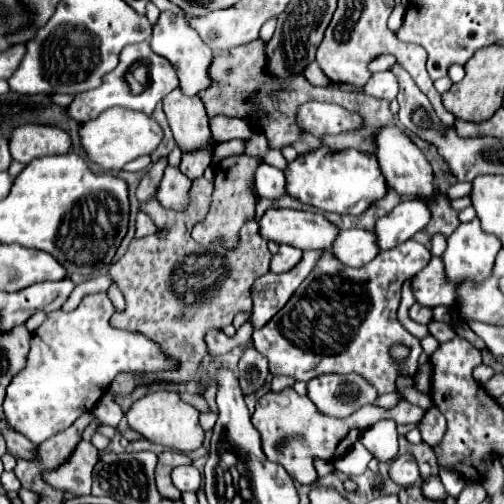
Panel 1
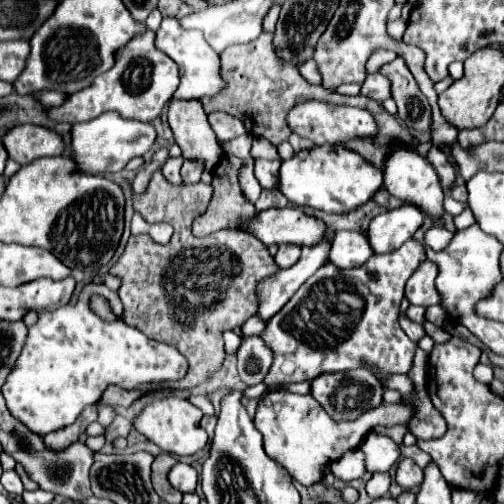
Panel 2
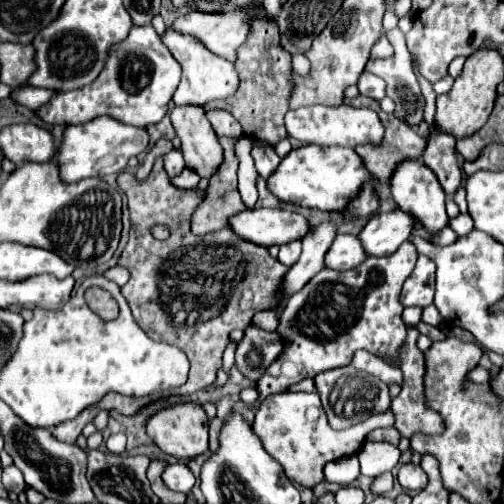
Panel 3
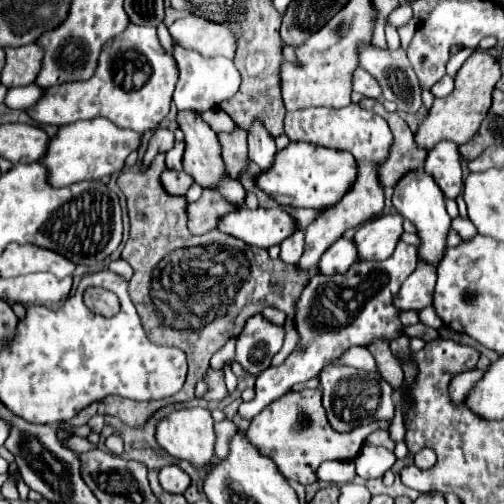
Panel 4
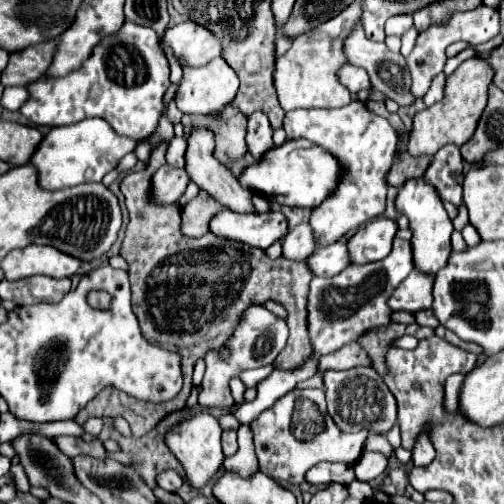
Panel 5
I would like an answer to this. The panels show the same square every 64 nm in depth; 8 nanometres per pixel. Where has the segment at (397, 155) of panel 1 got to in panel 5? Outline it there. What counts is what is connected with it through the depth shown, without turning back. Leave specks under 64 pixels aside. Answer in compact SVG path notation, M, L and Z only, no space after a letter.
M424 178L422 180L406 180L406 184L396 194L396 210L410 220L416 270L426 272L426 274L436 274L448 262L448 256L452 252L450 234L454 230L452 220L448 218L438 192Z

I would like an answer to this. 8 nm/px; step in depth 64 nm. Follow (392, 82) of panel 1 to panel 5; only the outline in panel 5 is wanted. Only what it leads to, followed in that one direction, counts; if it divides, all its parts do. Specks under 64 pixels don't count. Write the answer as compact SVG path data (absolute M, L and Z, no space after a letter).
M346 64L340 72L340 82L350 90L350 92L360 92L360 90L368 90L372 92L372 84L370 84L370 78L368 78L368 72L364 68L358 68L358 66L352 66L352 64Z

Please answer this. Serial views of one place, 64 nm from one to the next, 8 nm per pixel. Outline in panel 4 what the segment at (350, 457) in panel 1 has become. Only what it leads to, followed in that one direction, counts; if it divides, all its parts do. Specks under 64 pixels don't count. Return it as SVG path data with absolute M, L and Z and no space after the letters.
M324 462L318 468L318 480L330 482L330 484L344 484L354 482L358 478L354 462Z

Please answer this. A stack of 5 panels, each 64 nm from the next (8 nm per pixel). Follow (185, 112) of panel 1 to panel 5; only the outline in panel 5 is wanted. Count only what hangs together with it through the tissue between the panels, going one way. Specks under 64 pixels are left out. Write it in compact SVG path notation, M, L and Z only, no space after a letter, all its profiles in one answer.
M192 128L188 136L188 150L186 150L186 172L192 182L196 182L202 190L206 190L214 200L224 204L228 210L234 212L254 212L252 206L252 192L248 188L242 188L236 180L236 176L214 158L214 132L208 128Z

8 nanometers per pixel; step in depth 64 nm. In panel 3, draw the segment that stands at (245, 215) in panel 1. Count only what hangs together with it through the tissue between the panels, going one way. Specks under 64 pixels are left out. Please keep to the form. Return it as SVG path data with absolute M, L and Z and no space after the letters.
M220 138L220 144L224 148L224 162L218 168L212 182L208 184L206 200L198 206L198 210L192 216L192 232L194 234L216 232L230 224L228 222L230 216L248 210L238 194L238 188L236 188L238 158L234 154L234 142L236 140Z

